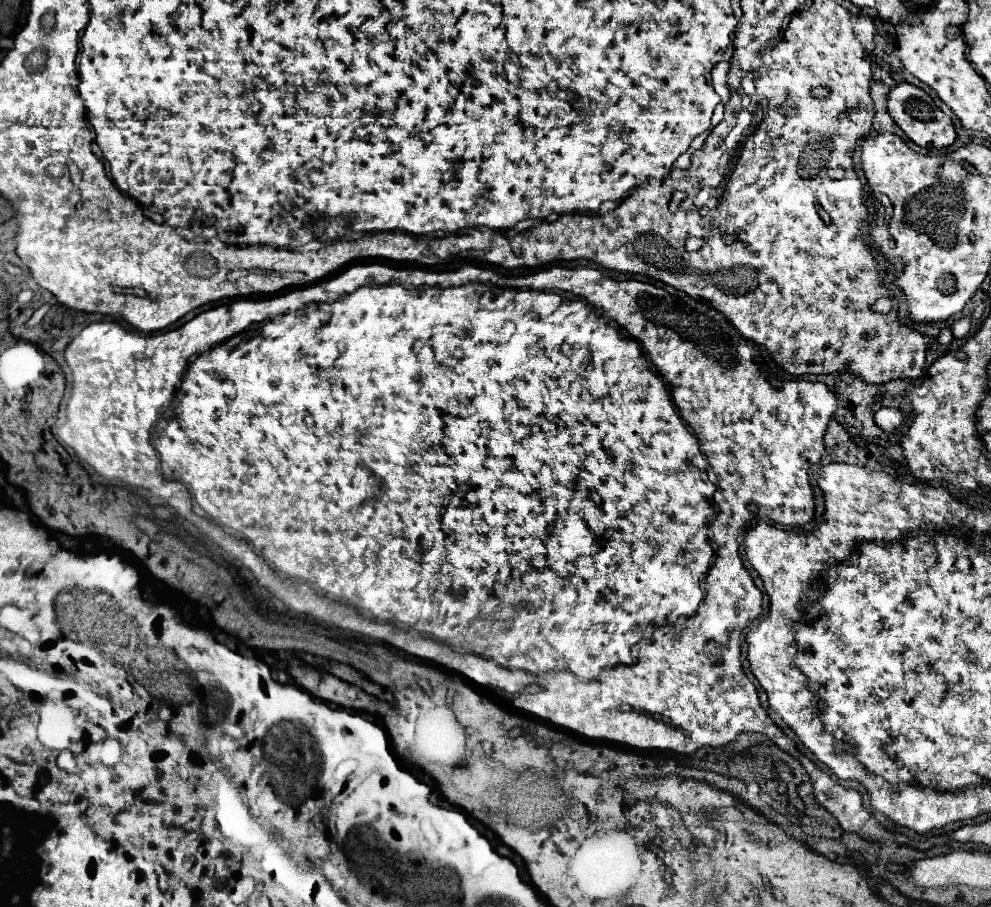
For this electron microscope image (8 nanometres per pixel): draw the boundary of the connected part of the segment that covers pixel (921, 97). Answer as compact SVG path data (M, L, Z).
M900 82L894 86L888 94L888 112L894 118L894 122L904 130L904 134L922 148L948 148L956 140L956 130L952 124L952 118L946 116L926 94L922 88L916 88L908 82Z

